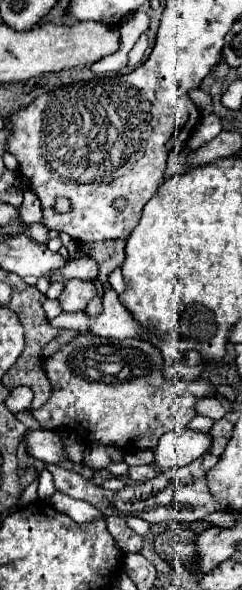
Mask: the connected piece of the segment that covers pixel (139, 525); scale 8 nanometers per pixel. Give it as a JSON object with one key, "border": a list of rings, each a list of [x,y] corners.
{"border":[[[128,516],[126,522],[131,529],[141,536],[145,536],[151,528],[151,525],[148,522],[135,516]]]}

